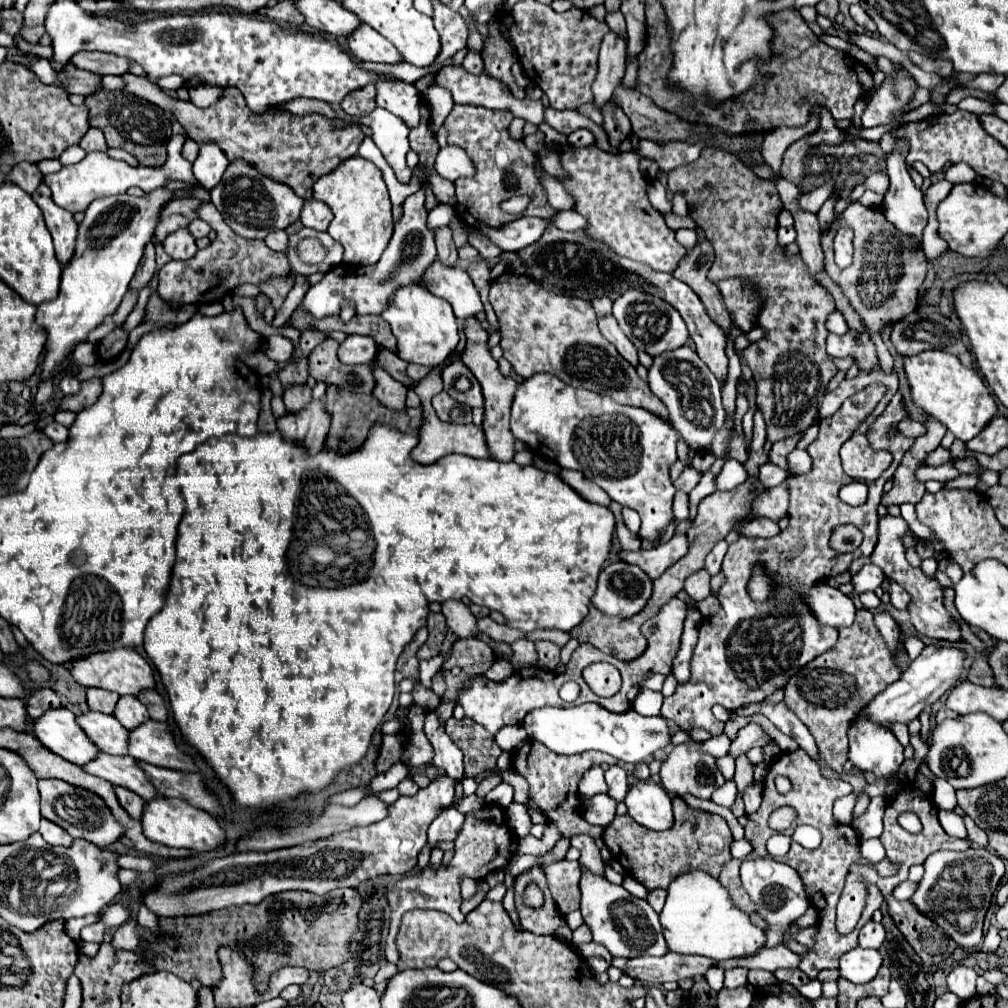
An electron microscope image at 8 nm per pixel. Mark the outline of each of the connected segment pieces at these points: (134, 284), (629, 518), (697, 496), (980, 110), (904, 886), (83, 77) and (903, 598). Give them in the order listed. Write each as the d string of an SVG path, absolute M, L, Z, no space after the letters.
M148 242L146 250L144 250L144 256L142 256L142 262L140 262L140 266L138 266L138 270L136 270L136 274L134 274L132 282L130 282L130 288L142 290L142 288L150 282L154 270L156 270L156 262L154 262L154 244Z
M624 506L624 508L622 508L622 516L624 516L624 522L626 522L628 530L636 534L636 532L638 532L638 526L640 526L640 516L638 516L638 512L632 510L632 508L628 508L628 506Z
M724 458L716 459L715 463L711 466L710 470L703 474L699 483L689 493L689 517L688 519L694 520L697 514L697 506L703 498L714 493L717 488L714 484L714 478L721 471L725 463Z
M964 98L960 102L960 108L968 110L968 112L974 112L974 114L992 114L990 104L984 102L984 100L978 100L978 98Z
M900 882L900 884L892 890L892 896L894 896L896 900L908 900L910 894L914 892L914 886L916 886L916 882Z
M66 64L66 68L58 72L58 78L60 78L60 82L66 86L66 90L70 94L86 96L86 94L92 94L92 92L102 88L98 74L92 74L92 72L86 72L86 70L78 70L72 64Z
M896 582L890 584L890 596L892 596L894 608L906 610L910 606L910 594L906 594L906 590L902 590L902 586L898 586Z

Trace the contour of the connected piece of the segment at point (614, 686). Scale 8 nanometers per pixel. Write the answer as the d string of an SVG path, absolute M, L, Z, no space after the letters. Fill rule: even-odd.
M598 662L584 668L584 680L592 686L592 692L598 696L613 696L622 683L621 674L614 665Z

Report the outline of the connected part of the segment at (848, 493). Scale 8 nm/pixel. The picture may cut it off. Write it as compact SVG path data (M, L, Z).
M856 481L843 486L839 491L840 499L851 506L863 504L866 501L867 494L867 485L864 482L856 483Z

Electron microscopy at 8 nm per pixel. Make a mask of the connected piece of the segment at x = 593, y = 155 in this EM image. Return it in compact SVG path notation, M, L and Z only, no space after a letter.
M596 144L564 150L560 154L560 164L562 164L562 170L566 172L566 176L560 178L560 182L566 188L566 192L574 198L574 210L588 220L586 228L582 230L588 238L606 244L618 256L626 256L630 260L648 264L652 270L676 270L680 260L686 256L686 250L676 240L676 236L674 236L676 232L666 226L664 214L650 204L648 192L646 192L648 178L640 172L640 160L642 160L642 156L608 154L608 152L600 150Z

